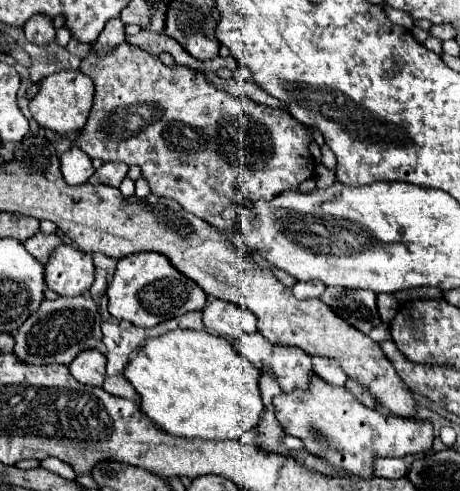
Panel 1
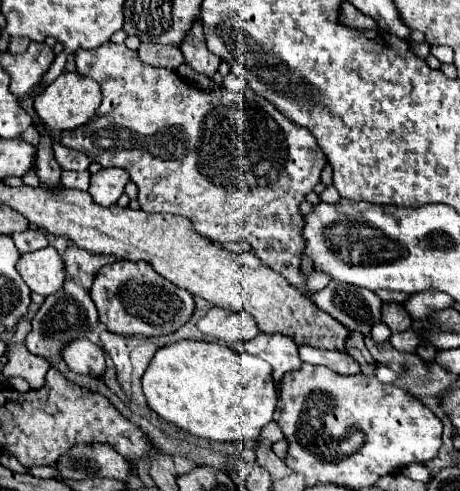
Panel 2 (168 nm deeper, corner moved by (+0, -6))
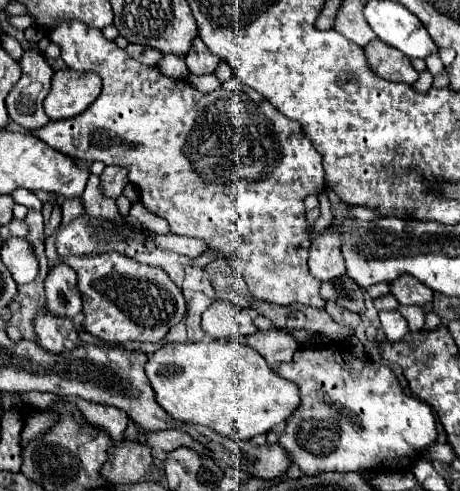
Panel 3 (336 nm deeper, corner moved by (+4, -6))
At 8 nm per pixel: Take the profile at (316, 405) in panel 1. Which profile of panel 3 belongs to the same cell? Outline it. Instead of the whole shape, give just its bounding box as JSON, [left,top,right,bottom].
[276,345,436,475]

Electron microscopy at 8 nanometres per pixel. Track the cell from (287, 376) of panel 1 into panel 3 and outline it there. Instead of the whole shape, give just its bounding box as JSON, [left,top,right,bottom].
[240,331,298,367]

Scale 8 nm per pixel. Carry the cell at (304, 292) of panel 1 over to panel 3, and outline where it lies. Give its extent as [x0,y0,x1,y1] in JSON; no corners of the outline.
[308,225,346,281]

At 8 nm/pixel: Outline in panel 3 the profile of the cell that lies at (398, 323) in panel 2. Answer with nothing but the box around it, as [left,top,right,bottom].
[374,293,398,311]

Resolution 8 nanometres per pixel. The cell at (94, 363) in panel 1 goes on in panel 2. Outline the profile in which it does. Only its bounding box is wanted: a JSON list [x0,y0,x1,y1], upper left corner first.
[62,339,106,379]

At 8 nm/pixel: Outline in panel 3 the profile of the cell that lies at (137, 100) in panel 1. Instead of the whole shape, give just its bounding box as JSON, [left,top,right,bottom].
[34,20,326,307]

